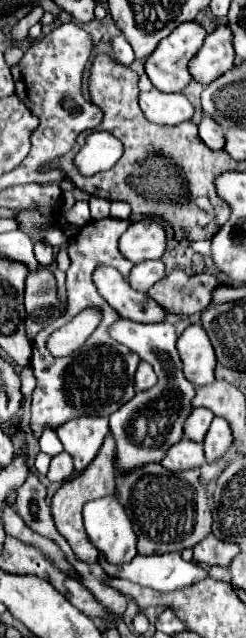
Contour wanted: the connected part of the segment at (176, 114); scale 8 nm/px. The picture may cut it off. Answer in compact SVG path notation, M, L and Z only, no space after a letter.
M157 88L151 92L141 92L139 104L143 114L155 122L165 126L177 126L193 116L193 106L183 94L163 94Z

